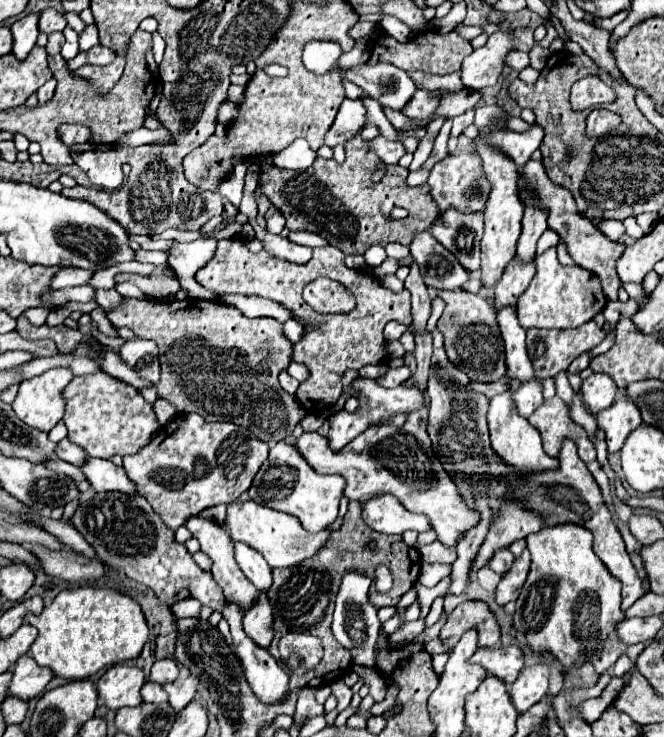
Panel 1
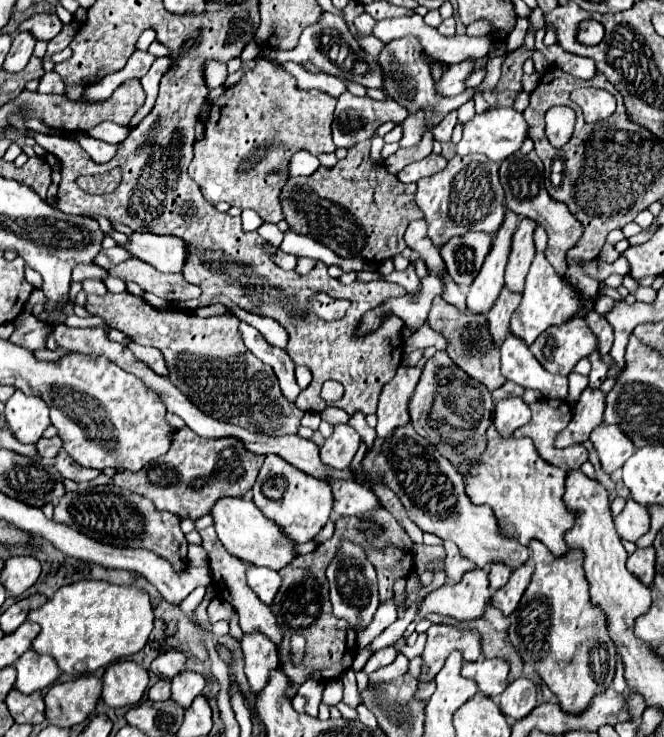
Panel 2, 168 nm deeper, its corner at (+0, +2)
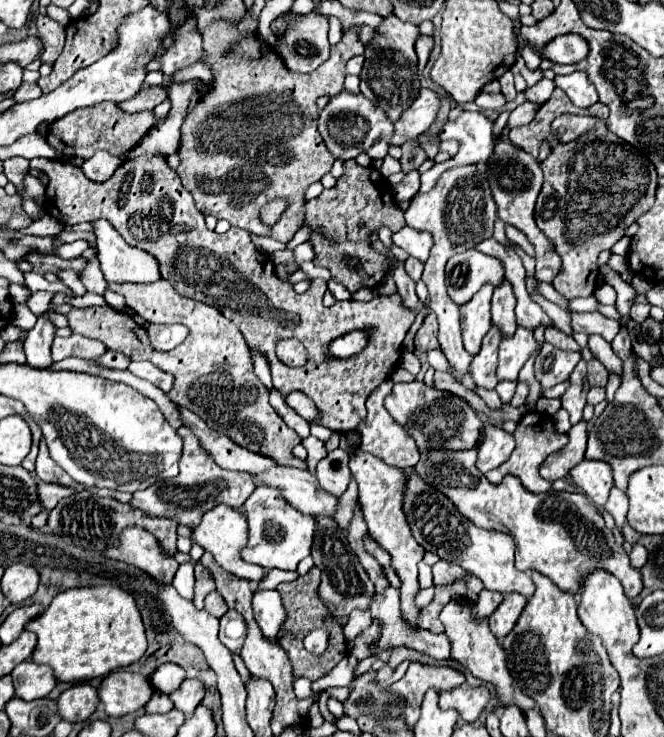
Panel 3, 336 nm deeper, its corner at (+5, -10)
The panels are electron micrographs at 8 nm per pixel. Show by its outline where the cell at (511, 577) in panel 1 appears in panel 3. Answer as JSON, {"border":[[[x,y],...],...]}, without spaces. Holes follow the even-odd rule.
{"border":[[[518,592],[504,596],[504,602],[502,602],[502,604],[492,612],[492,616],[488,618],[490,630],[492,630],[492,634],[494,634],[496,638],[502,640],[502,638],[512,630],[512,626],[516,624],[518,616],[520,616],[520,612],[522,612],[522,608],[524,608],[524,604],[526,604],[526,598],[520,596]]]}

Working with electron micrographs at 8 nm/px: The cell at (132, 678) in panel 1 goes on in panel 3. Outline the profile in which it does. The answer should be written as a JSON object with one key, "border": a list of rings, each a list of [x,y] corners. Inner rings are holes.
{"border":[[[124,670],[110,672],[98,688],[98,696],[100,702],[104,704],[104,712],[116,718],[140,710],[154,692],[150,684],[150,694],[148,694],[148,684],[150,680],[142,674],[132,674]]]}

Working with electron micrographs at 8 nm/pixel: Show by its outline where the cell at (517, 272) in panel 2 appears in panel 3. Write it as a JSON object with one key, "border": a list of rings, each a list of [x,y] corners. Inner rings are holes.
{"border":[[[504,278],[500,286],[494,290],[492,298],[492,322],[502,330],[504,336],[510,336],[516,330],[516,296],[512,292],[512,284]]]}

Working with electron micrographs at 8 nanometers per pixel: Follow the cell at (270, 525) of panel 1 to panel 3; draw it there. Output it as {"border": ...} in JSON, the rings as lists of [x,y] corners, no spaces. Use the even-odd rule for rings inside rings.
{"border":[[[218,504],[216,508],[208,510],[204,516],[202,516],[202,522],[192,530],[188,526],[178,526],[178,536],[184,536],[184,538],[194,538],[204,550],[212,552],[214,560],[230,574],[234,576],[240,576],[240,578],[246,578],[246,580],[254,580],[254,582],[260,582],[266,574],[264,568],[256,566],[256,564],[248,564],[242,560],[240,552],[244,550],[244,544],[248,544],[248,522],[246,522],[246,516],[240,514],[238,510],[230,508],[230,506],[224,506],[224,504]]]}

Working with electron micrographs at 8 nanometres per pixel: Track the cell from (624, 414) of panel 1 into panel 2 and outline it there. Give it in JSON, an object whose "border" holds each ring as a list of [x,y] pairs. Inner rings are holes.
{"border":[[[615,424],[595,428],[591,432],[591,442],[597,450],[597,456],[601,460],[601,468],[605,474],[613,474],[635,452],[633,444],[629,444],[629,438]]]}

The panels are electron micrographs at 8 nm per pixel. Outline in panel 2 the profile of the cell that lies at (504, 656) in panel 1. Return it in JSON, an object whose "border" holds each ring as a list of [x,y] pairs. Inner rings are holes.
{"border":[[[481,658],[473,664],[463,664],[461,674],[465,678],[471,678],[483,696],[495,698],[507,688],[509,664],[499,658],[493,658],[493,660]]]}

